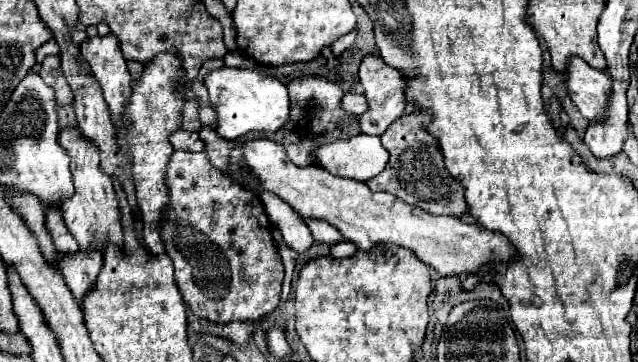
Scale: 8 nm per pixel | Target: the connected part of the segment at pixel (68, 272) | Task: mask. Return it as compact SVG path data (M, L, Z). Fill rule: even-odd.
M76 252L76 256L60 256L58 268L72 296L82 304L102 270L102 252L92 252L92 256L84 256L84 252Z

